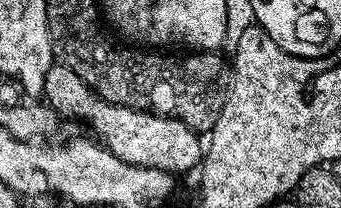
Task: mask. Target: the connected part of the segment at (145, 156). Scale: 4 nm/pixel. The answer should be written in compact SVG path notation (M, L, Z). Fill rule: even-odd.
M53 63L46 74L42 94L45 103L59 117L86 122L104 147L128 164L179 176L182 172L193 171L203 161L204 146L200 144L201 137L186 123L167 115L108 103L64 63Z

